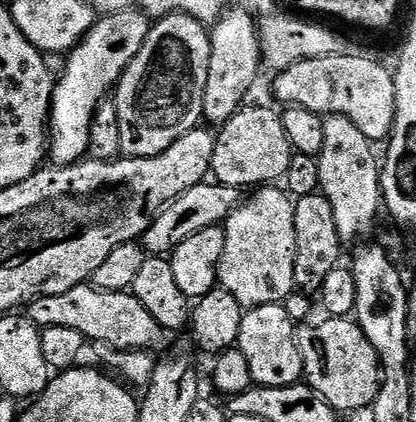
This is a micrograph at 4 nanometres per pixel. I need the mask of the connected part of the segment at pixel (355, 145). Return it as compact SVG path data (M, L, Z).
M331 114L323 124L323 148L316 155L319 164L320 194L331 200L335 208L335 228L339 228L342 243L349 244L360 234L369 234L377 226L377 209L383 206L381 167L374 143L347 116Z

